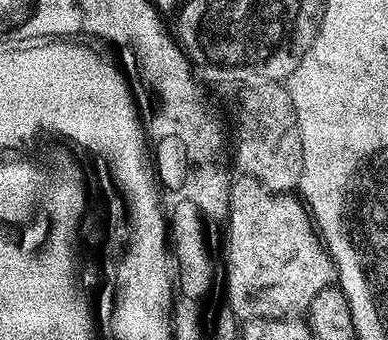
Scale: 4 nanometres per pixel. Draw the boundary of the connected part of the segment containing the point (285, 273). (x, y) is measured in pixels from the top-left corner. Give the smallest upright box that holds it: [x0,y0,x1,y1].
[224,181,336,323]

